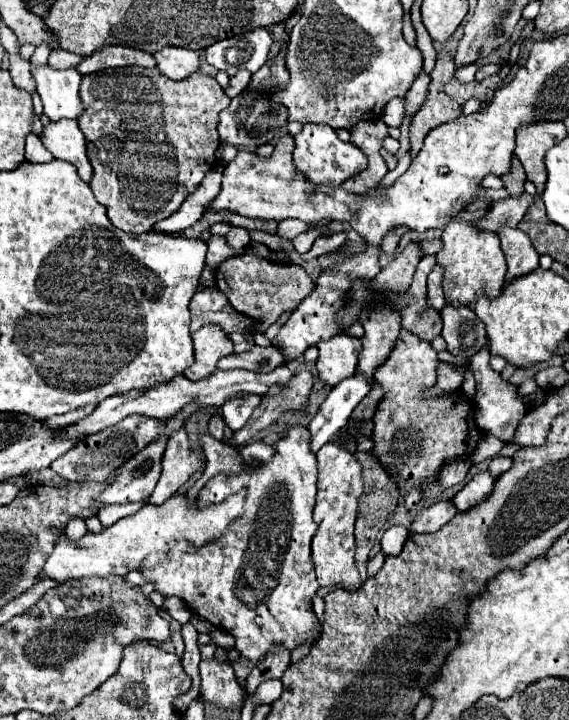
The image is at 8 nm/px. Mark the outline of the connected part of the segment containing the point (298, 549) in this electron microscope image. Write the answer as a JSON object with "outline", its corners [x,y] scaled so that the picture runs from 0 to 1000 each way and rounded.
{"outline":[[[511,590],[480,618],[483,632],[473,638],[473,643],[462,643],[441,654],[424,654],[417,660],[374,660],[350,682],[346,704],[364,704],[381,696],[381,685],[374,688],[371,679],[388,679],[385,696],[420,682],[434,682],[431,715],[420,724],[406,726],[392,738],[392,746],[350,763],[343,763],[336,754],[325,754],[325,765],[265,768],[251,776],[251,785],[244,788],[244,796],[258,804],[258,810],[272,813],[272,821],[315,829],[343,854],[364,860],[385,874],[402,876],[413,885],[413,901],[424,913],[438,918],[459,918],[483,896],[515,904],[533,893],[554,890],[557,885],[557,860],[547,849],[547,832],[561,815],[547,779],[547,749],[557,740],[557,726],[550,724],[550,701],[557,685],[557,635],[547,629],[543,615],[543,596],[529,590]]]}

